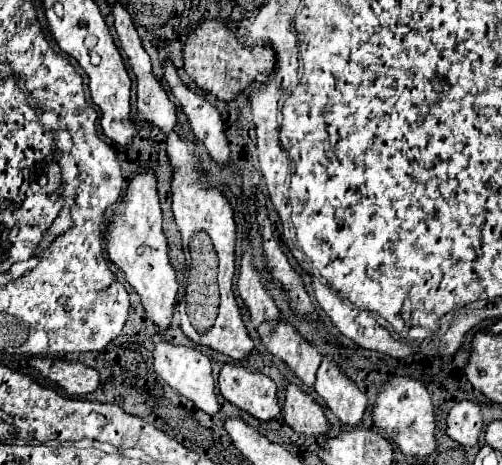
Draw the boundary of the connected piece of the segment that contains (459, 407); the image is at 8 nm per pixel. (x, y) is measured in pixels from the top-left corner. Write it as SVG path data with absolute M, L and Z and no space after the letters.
M455 402L447 414L447 436L463 446L475 446L483 428L481 410L475 402Z

